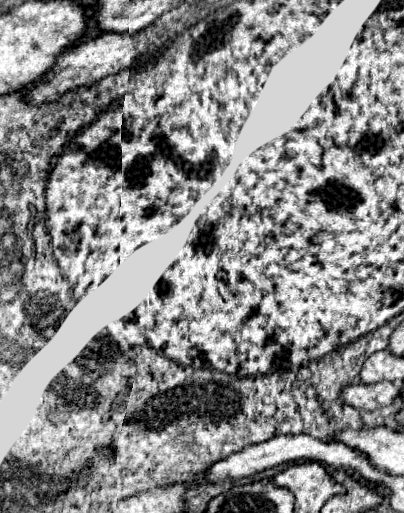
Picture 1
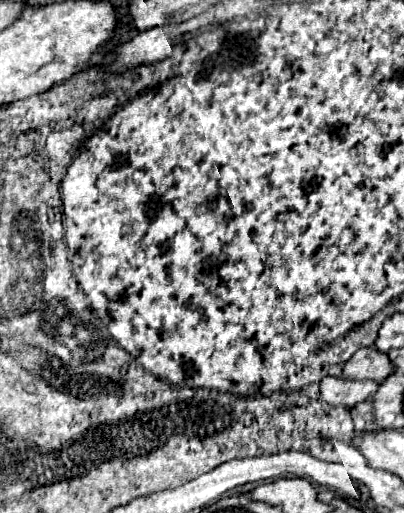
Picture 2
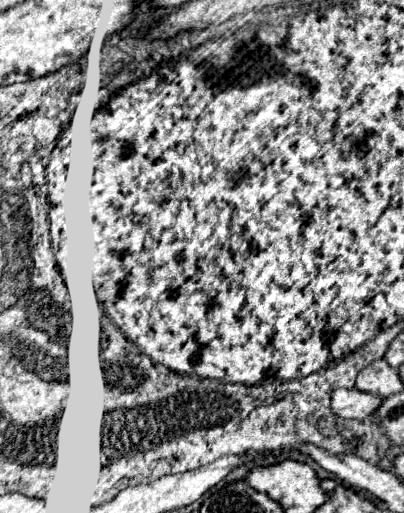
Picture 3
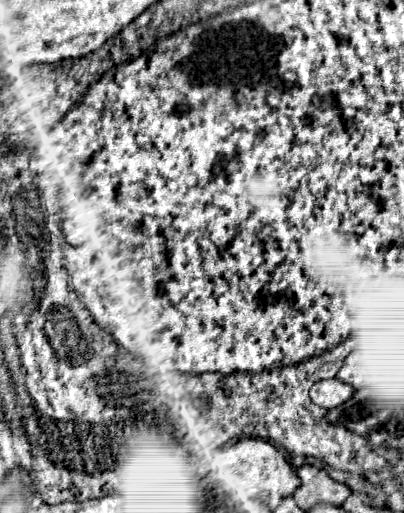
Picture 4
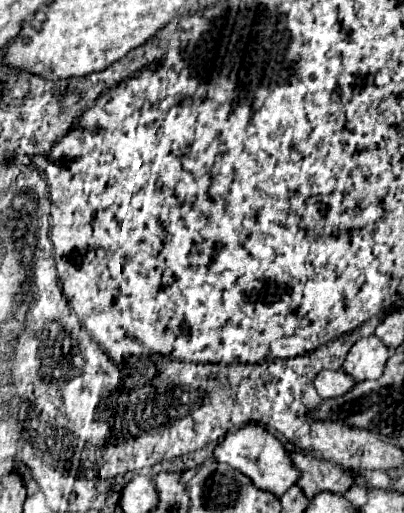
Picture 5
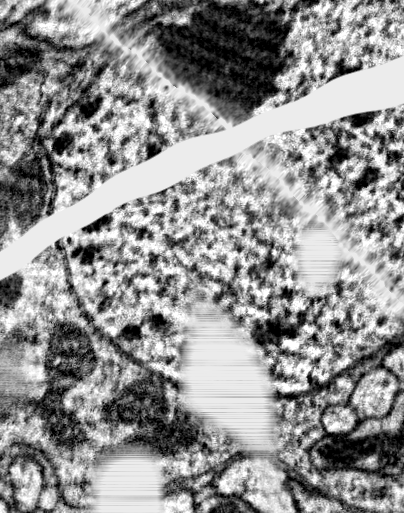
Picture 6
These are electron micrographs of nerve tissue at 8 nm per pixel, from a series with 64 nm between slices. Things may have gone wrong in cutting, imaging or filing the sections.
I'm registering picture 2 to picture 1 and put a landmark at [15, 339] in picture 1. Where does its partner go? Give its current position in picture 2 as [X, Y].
[30, 343]

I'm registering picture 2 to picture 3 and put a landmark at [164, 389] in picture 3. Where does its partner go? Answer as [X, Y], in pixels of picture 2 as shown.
[156, 400]

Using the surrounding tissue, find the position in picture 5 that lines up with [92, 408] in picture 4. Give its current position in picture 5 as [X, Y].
[86, 417]

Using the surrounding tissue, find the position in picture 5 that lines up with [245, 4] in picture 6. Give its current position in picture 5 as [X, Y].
[256, 0]

